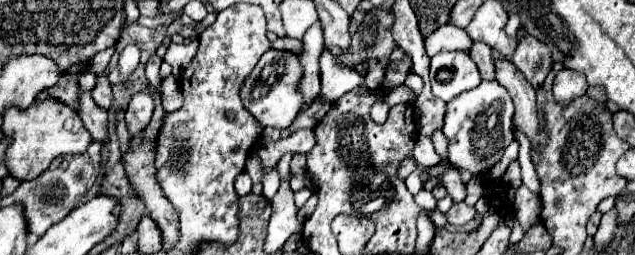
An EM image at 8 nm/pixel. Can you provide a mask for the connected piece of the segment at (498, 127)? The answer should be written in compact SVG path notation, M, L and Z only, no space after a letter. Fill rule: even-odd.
M496 80L482 82L474 90L448 102L444 128L448 138L448 160L458 170L468 170L472 176L480 176L482 168L492 168L504 154L506 146L514 140L512 136L514 104L508 90Z

